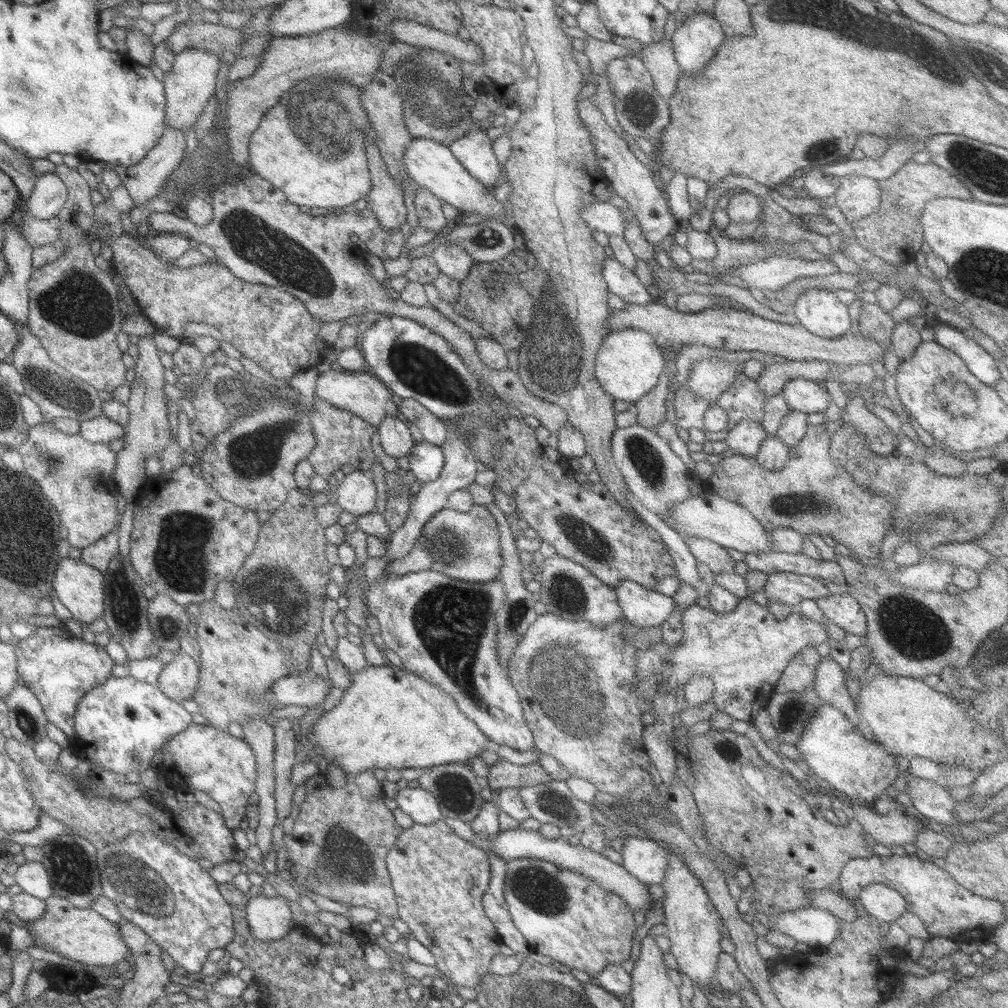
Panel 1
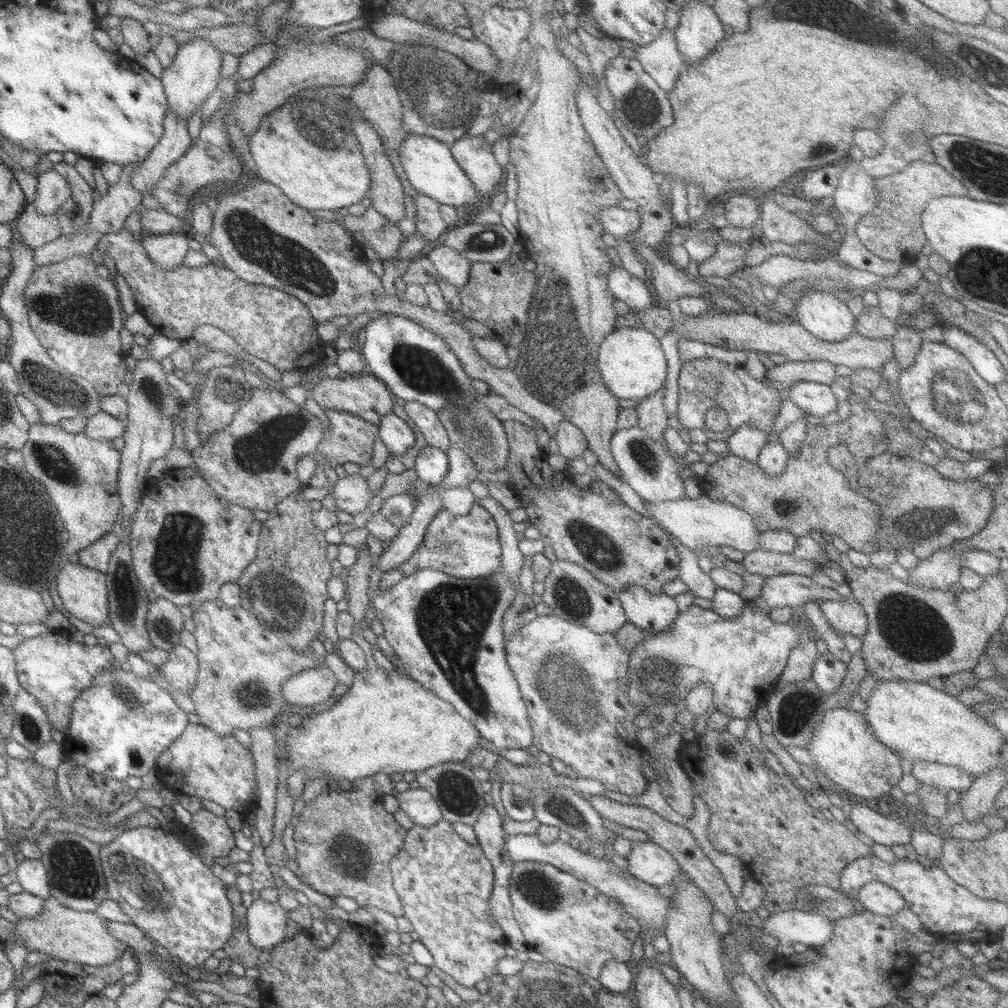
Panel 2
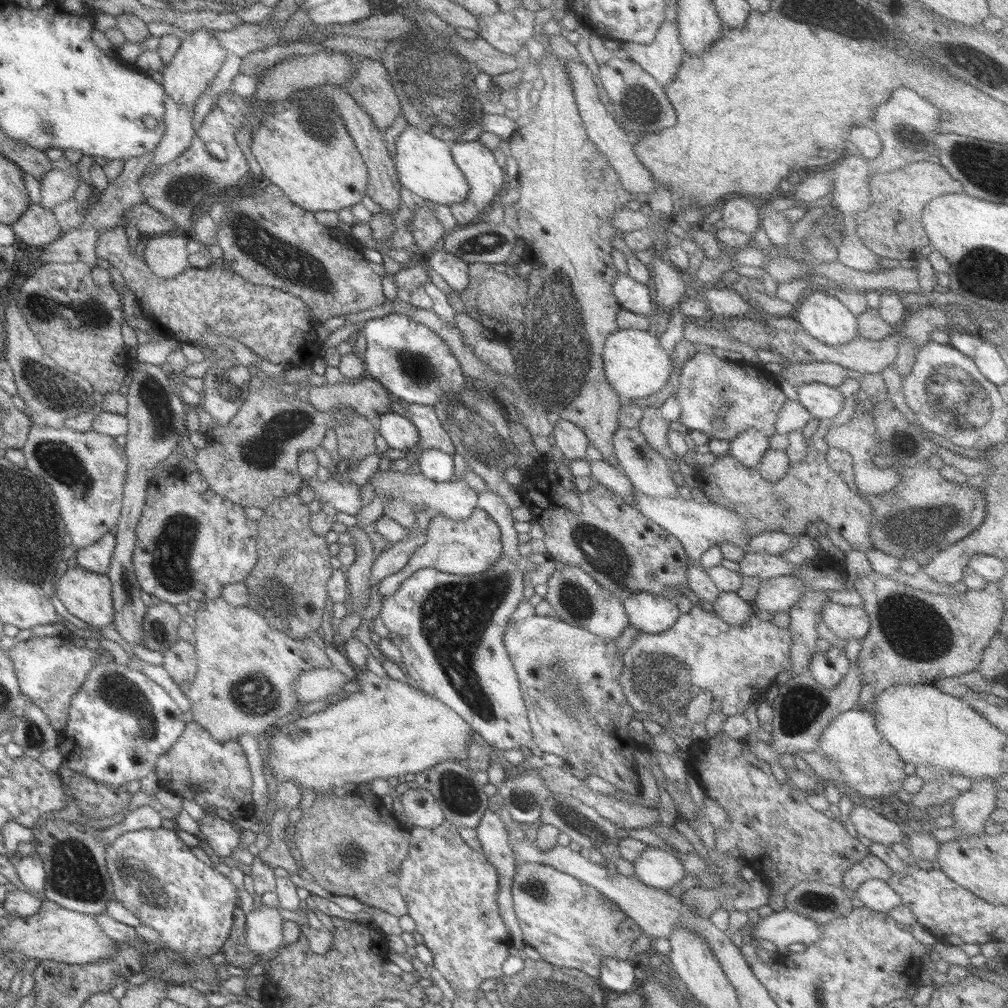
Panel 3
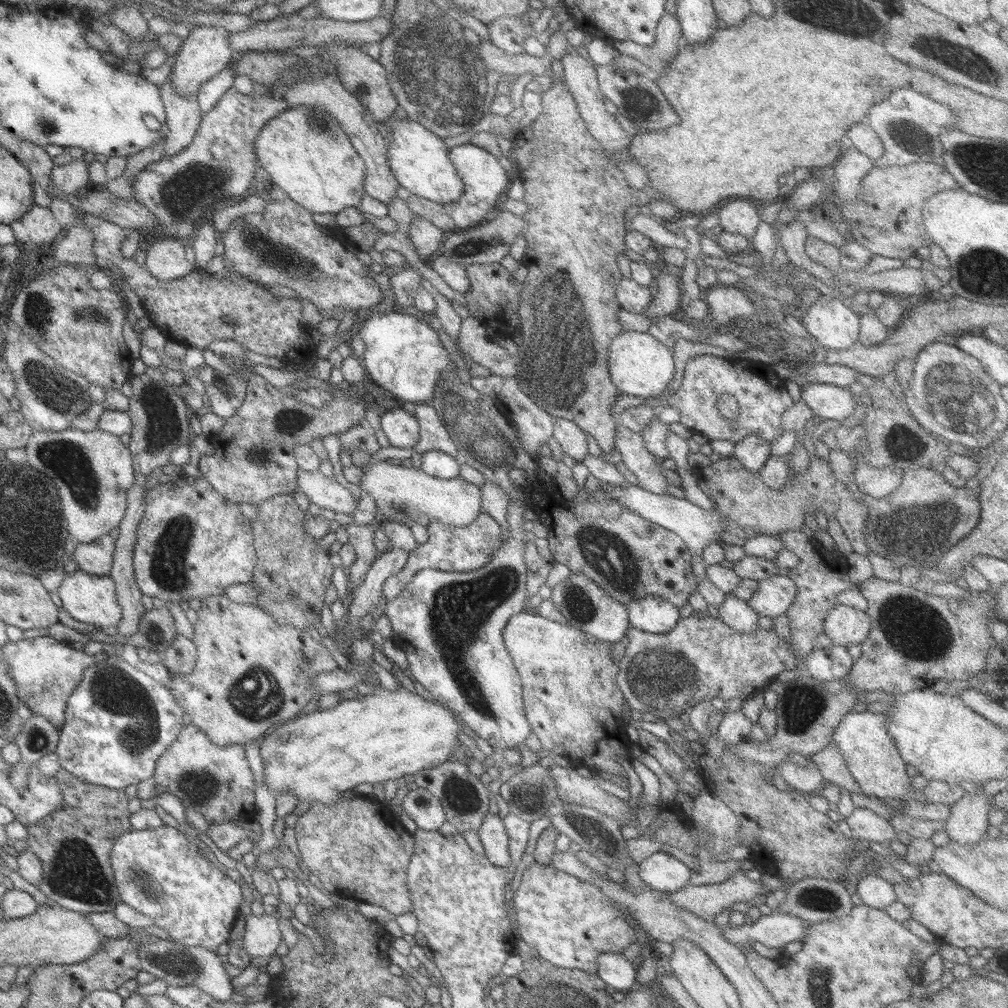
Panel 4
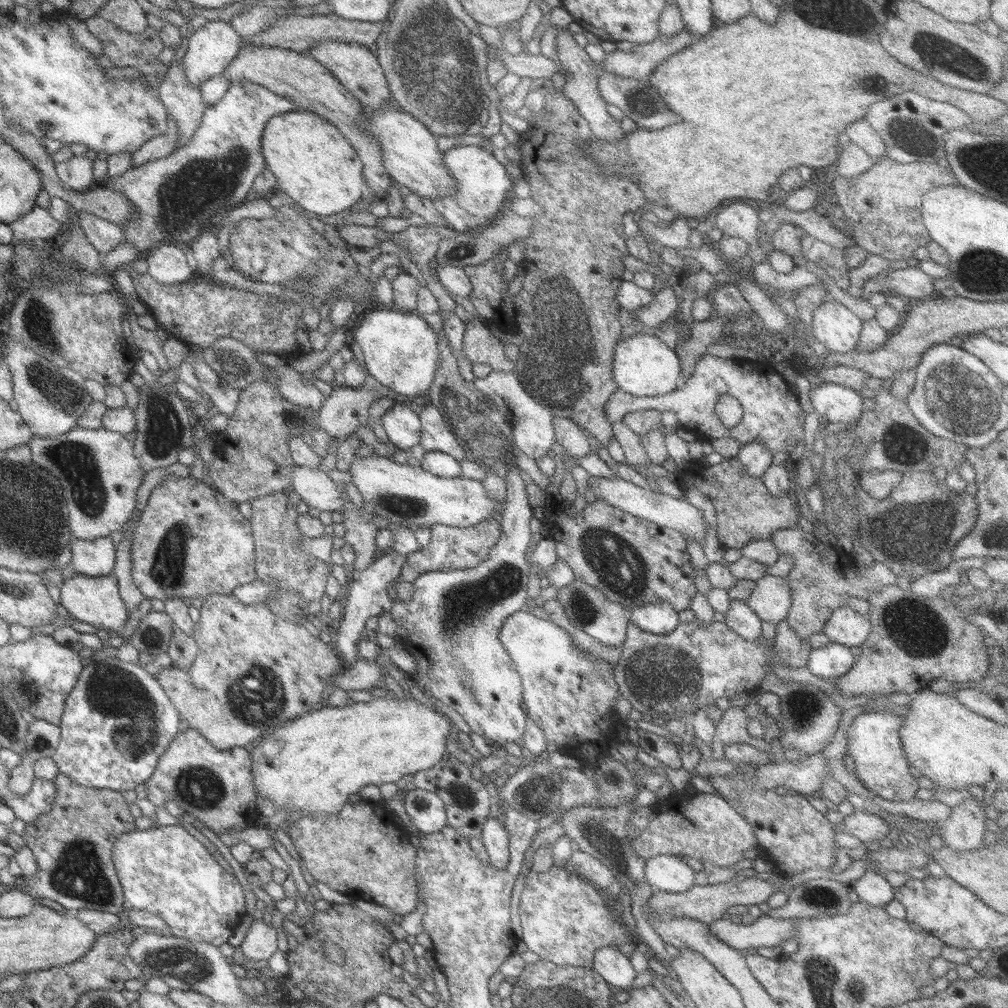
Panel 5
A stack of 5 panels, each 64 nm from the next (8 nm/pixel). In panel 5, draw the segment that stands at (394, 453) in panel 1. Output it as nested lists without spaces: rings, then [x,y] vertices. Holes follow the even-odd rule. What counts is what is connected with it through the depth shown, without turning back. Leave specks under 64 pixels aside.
[[[388,404],[381,417],[381,426],[387,436],[387,442],[398,449],[407,451],[419,444],[421,424],[418,414],[410,410],[407,404]]]

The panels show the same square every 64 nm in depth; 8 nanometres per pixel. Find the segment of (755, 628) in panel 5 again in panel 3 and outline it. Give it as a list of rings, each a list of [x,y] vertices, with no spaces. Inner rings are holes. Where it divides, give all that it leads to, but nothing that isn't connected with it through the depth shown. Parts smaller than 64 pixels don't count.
[[[735,592],[719,593],[711,605],[717,617],[733,626],[745,625],[749,616],[754,614],[751,604]]]

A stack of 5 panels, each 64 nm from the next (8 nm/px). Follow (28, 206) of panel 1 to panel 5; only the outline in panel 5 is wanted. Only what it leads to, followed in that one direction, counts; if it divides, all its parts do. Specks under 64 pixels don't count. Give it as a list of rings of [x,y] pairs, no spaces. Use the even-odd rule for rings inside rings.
[[[69,156],[67,160],[54,163],[54,170],[61,186],[77,192],[86,191],[95,180],[92,174],[93,162],[86,156]]]

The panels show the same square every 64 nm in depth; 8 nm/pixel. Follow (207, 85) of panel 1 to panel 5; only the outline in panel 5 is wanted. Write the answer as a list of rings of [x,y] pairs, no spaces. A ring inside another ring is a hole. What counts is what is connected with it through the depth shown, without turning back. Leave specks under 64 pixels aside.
[[[221,20],[207,21],[203,26],[192,31],[187,38],[187,47],[180,59],[185,82],[195,88],[204,80],[221,74],[227,64],[237,55],[240,48],[241,36],[227,22]]]

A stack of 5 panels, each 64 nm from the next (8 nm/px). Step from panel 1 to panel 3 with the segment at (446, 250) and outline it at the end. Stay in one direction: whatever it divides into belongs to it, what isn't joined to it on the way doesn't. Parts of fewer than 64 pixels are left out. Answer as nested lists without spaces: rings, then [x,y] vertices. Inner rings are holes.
[[[443,250],[429,252],[424,258],[429,269],[436,272],[449,289],[457,293],[468,286],[468,264]]]

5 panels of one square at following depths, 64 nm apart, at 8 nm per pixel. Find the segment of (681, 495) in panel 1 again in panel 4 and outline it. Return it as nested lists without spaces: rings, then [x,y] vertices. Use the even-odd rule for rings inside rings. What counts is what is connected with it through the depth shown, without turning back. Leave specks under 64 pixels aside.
[[[616,425],[614,448],[621,456],[621,464],[635,477],[638,488],[651,494],[666,494],[668,483],[660,472],[660,462],[645,449],[640,433]]]

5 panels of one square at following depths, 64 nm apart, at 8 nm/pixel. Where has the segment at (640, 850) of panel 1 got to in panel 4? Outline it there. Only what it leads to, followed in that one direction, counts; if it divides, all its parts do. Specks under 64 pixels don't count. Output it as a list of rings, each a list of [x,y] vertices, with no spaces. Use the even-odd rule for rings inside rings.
[[[654,852],[638,864],[641,882],[657,892],[675,892],[689,884],[692,870],[667,852]]]

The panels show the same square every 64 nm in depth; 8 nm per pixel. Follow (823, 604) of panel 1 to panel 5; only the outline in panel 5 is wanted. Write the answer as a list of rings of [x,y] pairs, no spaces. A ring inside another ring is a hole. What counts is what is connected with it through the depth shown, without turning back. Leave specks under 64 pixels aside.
[[[845,605],[831,611],[822,628],[822,633],[829,643],[840,644],[847,648],[859,647],[867,638],[869,631],[869,619]]]

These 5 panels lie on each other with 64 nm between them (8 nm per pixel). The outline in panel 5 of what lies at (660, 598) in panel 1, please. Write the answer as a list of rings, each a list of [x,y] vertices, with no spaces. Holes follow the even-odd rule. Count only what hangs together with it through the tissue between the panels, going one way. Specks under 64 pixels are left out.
[[[665,601],[633,607],[633,609],[627,611],[627,617],[631,624],[640,628],[643,632],[654,635],[666,635],[680,621],[678,612]]]

